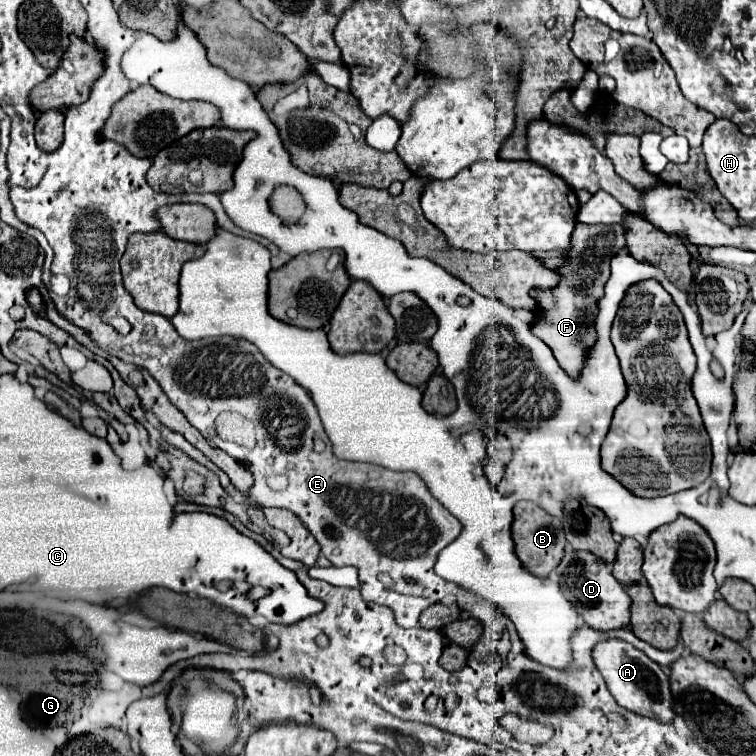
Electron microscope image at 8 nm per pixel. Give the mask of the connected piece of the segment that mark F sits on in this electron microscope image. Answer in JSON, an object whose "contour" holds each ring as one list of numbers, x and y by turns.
{"contour":[[579,223,573,231,571,249,567,263,559,267,561,281,553,291,533,291,539,301,539,319,533,323,533,333,545,341,561,367,577,377,585,349,595,341,593,319,597,313,597,301,603,295,603,285,609,279,609,261,615,253,625,247,625,237,621,225,583,225]]}

